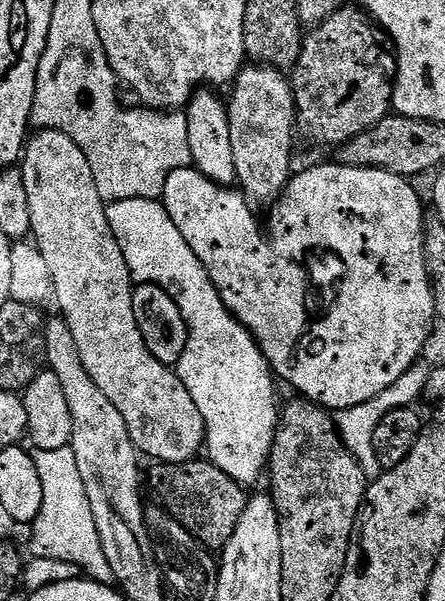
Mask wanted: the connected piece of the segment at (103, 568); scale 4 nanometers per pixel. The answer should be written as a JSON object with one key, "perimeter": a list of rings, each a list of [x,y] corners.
{"perimeter":[[[70,447],[36,450],[34,452],[37,474],[41,477],[41,513],[35,518],[35,540],[31,547],[41,558],[56,558],[80,567],[82,574],[97,583],[115,583],[113,565],[101,549],[101,537],[97,533],[97,521],[93,521],[93,509],[89,509],[89,497],[85,497],[85,485],[77,470],[77,457]]]}

